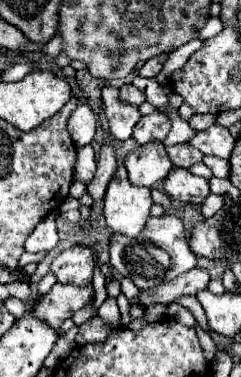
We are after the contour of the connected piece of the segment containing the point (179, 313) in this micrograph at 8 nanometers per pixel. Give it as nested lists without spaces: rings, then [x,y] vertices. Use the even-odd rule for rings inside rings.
[[[173,302],[168,306],[168,316],[170,316],[172,320],[184,324],[184,326],[190,326],[190,328],[196,326],[196,318],[194,318],[194,314],[192,314],[186,306],[182,306],[180,302]]]

